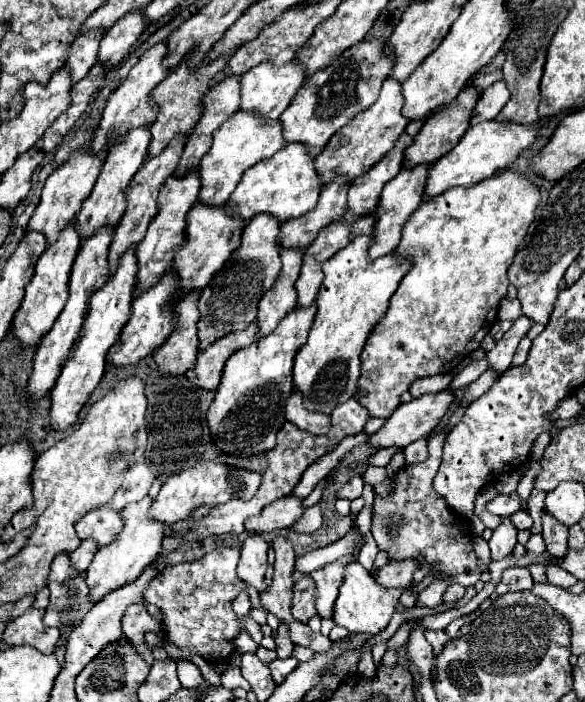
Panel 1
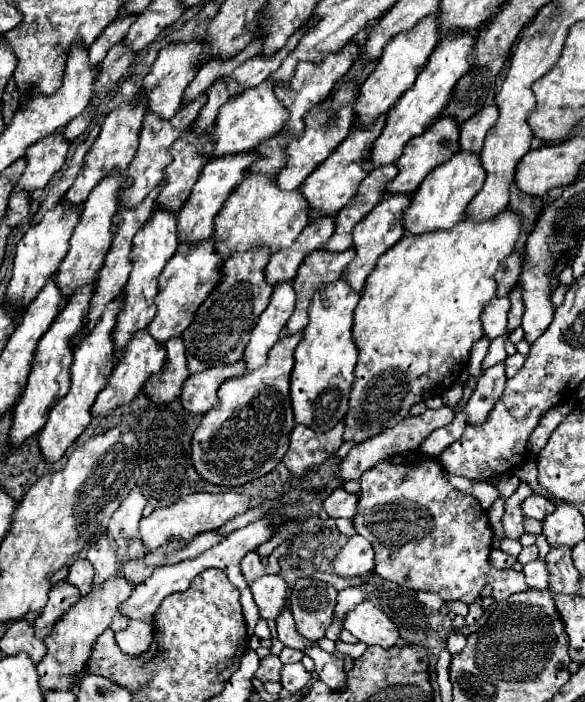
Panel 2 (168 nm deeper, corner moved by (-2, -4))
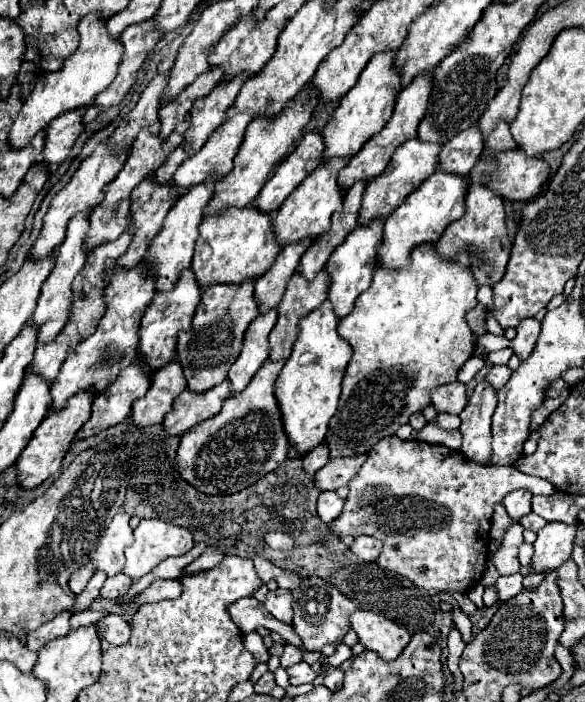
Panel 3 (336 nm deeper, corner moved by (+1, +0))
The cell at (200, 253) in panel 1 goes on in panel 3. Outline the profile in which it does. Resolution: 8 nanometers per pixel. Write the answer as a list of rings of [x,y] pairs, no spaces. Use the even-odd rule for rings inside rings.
[[[191,268],[181,270],[177,282],[173,284],[171,290],[167,292],[157,292],[151,304],[147,306],[143,320],[141,320],[141,332],[139,332],[139,354],[145,356],[147,364],[151,370],[159,370],[163,364],[167,364],[175,356],[175,344],[177,344],[177,334],[181,330],[189,330],[191,318],[195,314],[195,308],[199,304],[201,296],[201,286],[193,274]]]

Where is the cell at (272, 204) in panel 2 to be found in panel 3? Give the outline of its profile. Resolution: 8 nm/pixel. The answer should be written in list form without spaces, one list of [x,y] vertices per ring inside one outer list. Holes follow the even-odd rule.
[[[255,206],[225,208],[219,214],[205,216],[199,226],[199,238],[195,244],[195,256],[191,270],[201,286],[215,282],[241,282],[245,278],[259,278],[275,262],[281,246],[273,234],[273,214],[261,212]]]

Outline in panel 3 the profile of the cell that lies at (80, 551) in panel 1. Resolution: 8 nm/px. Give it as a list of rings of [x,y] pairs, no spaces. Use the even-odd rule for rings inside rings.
[[[89,562],[89,564],[81,566],[77,572],[73,572],[73,576],[69,578],[69,588],[71,588],[75,594],[79,594],[79,592],[87,586],[87,582],[89,582],[91,576],[93,576],[93,564]]]

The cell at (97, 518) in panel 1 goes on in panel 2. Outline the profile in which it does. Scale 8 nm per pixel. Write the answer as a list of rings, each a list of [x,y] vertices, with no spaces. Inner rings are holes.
[[[100,536],[100,540],[88,550],[88,562],[94,566],[94,588],[102,588],[102,584],[116,574],[118,560],[112,552],[112,540],[108,536]]]

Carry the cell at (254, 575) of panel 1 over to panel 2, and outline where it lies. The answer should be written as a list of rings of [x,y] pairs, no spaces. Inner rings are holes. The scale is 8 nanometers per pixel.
[[[262,576],[250,584],[250,590],[260,608],[260,616],[266,620],[276,620],[276,616],[286,608],[290,588],[280,576]]]

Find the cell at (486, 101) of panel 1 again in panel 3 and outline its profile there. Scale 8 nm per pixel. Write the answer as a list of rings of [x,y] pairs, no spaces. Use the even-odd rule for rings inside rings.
[[[475,124],[467,130],[459,132],[457,136],[453,136],[441,148],[441,152],[439,152],[441,170],[467,176],[467,172],[473,168],[477,156],[481,154],[481,148],[483,148],[483,134]]]

